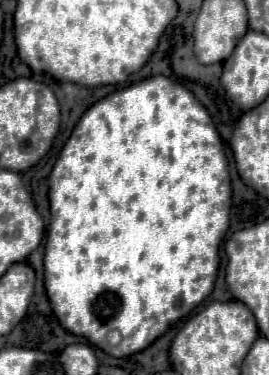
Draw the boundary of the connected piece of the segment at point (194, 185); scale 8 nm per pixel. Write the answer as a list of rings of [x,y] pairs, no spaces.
[[[152,76],[130,88],[112,92],[110,96],[96,102],[80,118],[72,130],[68,142],[64,144],[52,172],[48,178],[48,198],[50,198],[50,226],[46,234],[44,248],[44,286],[50,306],[58,322],[72,334],[84,336],[90,344],[98,346],[110,356],[126,358],[148,348],[156,338],[160,338],[179,320],[187,317],[212,292],[216,272],[220,266],[220,244],[226,236],[230,224],[232,190],[230,174],[224,156],[224,142],[208,116],[208,110],[196,100],[196,96],[182,83],[166,78]]]

